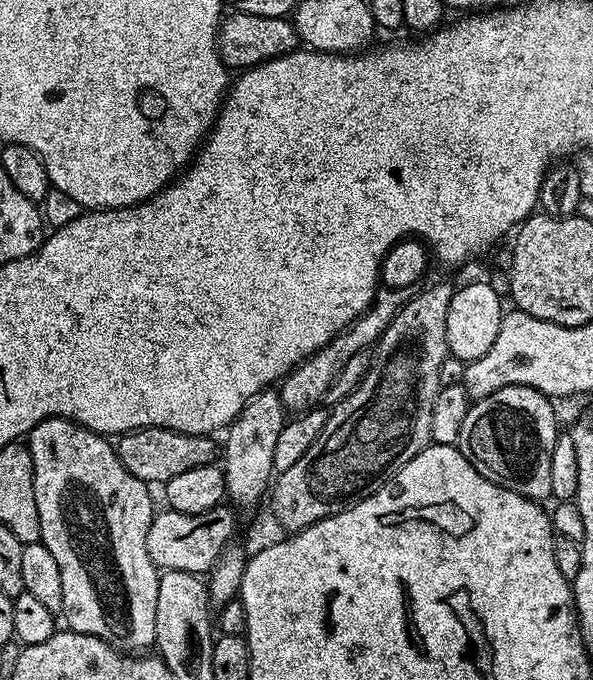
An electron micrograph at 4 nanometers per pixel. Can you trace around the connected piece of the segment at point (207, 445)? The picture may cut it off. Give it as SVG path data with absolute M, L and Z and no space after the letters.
M138 428L135 432L123 433L115 445L115 450L122 466L126 466L126 470L130 470L134 478L143 480L149 486L163 486L170 478L178 478L178 474L186 470L216 464L218 448L216 452L214 441L212 436L191 436L169 428Z

